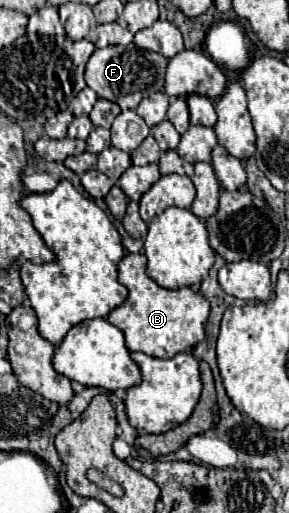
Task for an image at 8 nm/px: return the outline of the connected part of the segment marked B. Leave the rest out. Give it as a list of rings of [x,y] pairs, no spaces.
[[[128,253],[120,261],[120,265],[118,265],[118,281],[128,289],[128,299],[126,299],[124,305],[120,305],[118,309],[114,309],[108,315],[108,321],[124,333],[126,347],[130,351],[142,351],[142,353],[158,357],[158,359],[168,359],[168,357],[174,357],[174,355],[184,353],[188,349],[194,349],[200,341],[204,341],[206,323],[208,323],[208,317],[210,317],[210,303],[202,293],[196,293],[190,287],[182,287],[182,289],[176,289],[176,291],[160,287],[156,281],[152,281],[146,275],[146,261],[148,261],[146,255],[140,255],[140,253],[138,255]]]

